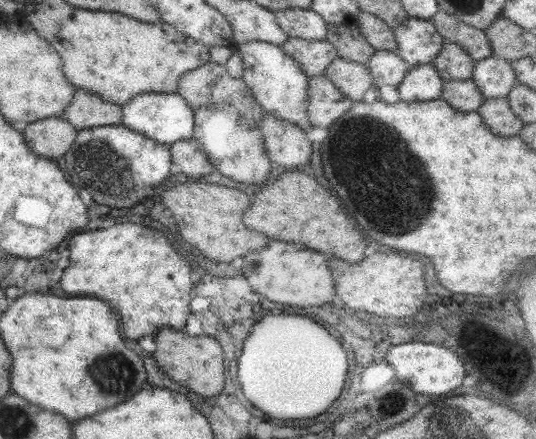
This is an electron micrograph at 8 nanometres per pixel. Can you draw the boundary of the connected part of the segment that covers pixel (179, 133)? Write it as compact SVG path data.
M149 92L136 95L123 104L121 114L122 125L134 132L146 135L157 144L172 145L176 141L190 139L194 130L193 110L177 93Z

